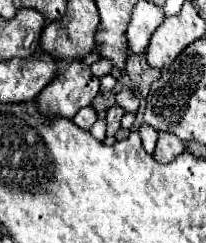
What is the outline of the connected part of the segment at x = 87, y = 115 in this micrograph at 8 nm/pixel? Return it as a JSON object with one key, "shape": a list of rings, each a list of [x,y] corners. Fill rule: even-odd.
{"shape":[[[86,106],[86,108],[78,110],[78,114],[72,118],[72,122],[78,124],[80,128],[88,130],[88,128],[96,122],[96,112],[94,112],[94,108],[92,108],[92,106]]]}

